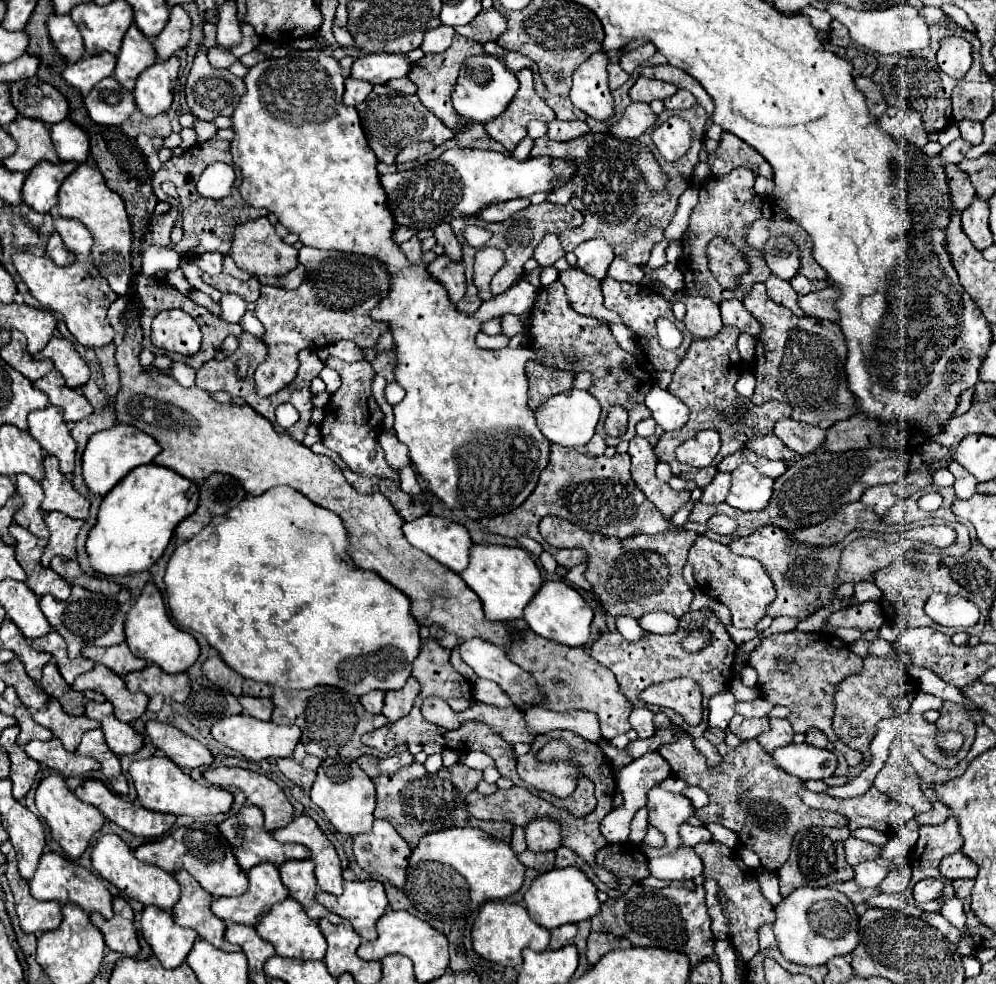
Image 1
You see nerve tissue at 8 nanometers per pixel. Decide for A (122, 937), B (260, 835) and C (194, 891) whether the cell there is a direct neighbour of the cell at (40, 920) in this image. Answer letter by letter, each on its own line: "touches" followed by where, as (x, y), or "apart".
A: apart
B: apart
C: apart

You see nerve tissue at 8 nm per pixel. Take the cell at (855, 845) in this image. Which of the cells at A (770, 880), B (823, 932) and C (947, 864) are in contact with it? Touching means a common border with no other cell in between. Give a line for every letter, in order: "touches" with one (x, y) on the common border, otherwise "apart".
A: apart
B: apart
C: apart

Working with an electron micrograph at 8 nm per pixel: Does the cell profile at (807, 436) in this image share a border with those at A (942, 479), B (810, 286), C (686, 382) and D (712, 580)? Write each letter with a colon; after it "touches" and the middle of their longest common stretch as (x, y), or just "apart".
A: apart
B: apart
C: touches (778, 420)
D: apart

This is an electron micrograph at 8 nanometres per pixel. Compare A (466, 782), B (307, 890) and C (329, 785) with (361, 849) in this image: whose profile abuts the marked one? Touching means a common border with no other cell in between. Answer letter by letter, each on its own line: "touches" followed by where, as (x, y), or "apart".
A: touches (395, 830)
B: apart
C: touches (366, 832)

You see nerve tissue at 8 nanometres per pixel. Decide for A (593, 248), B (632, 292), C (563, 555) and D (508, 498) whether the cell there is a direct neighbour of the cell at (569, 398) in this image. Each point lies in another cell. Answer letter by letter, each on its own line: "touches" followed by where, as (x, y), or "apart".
A: apart
B: apart
C: touches (563, 446)
D: touches (540, 430)

